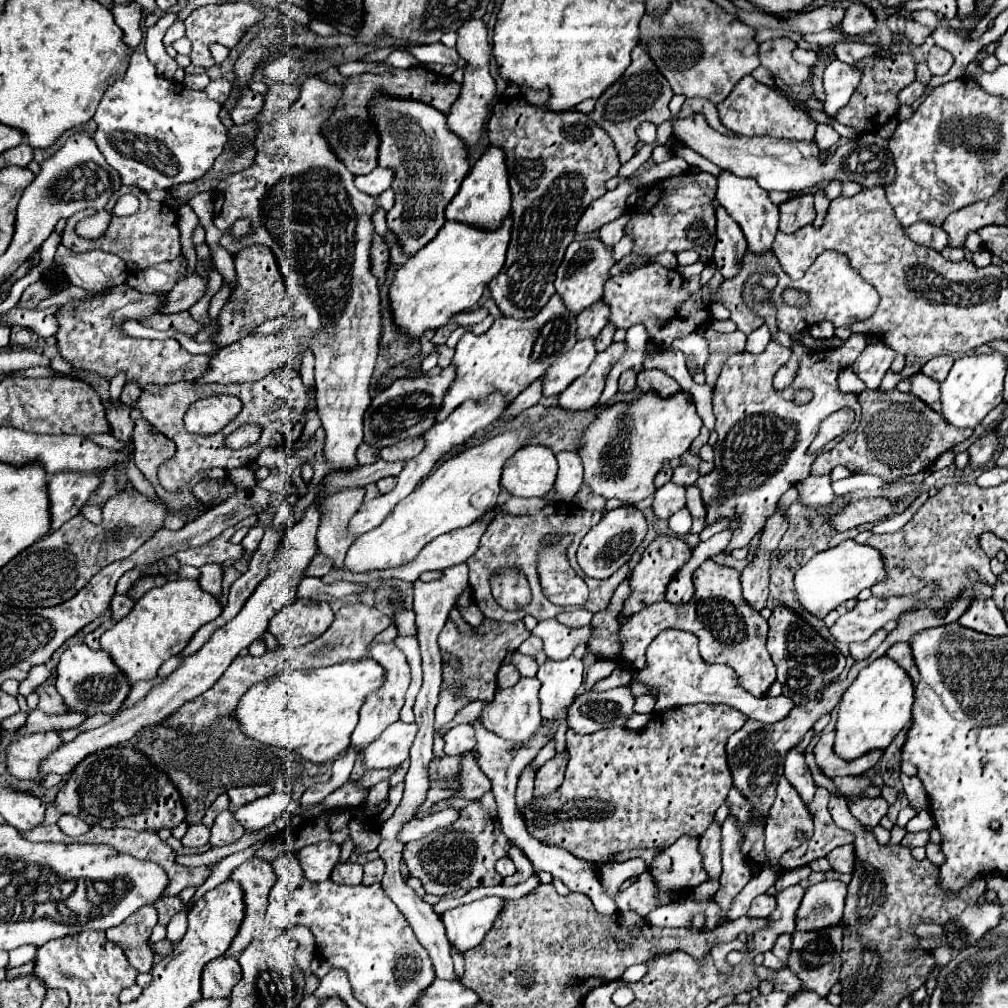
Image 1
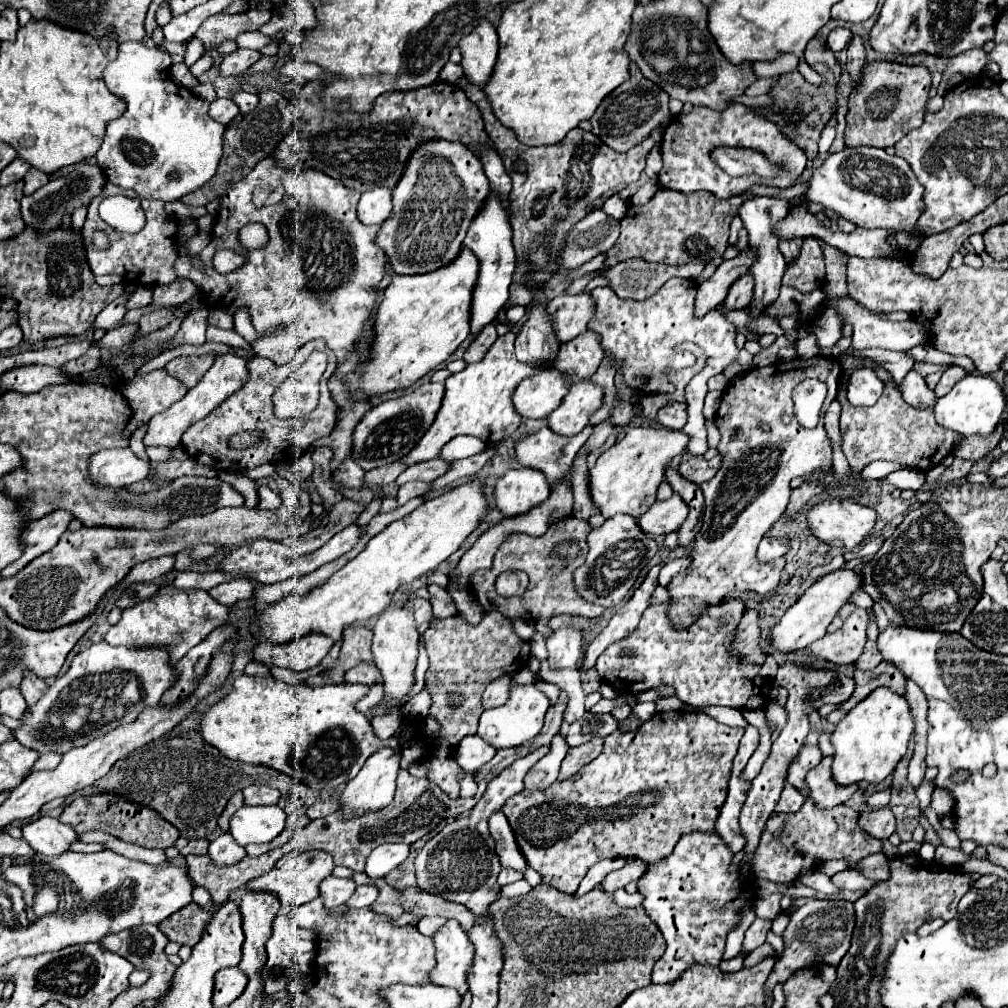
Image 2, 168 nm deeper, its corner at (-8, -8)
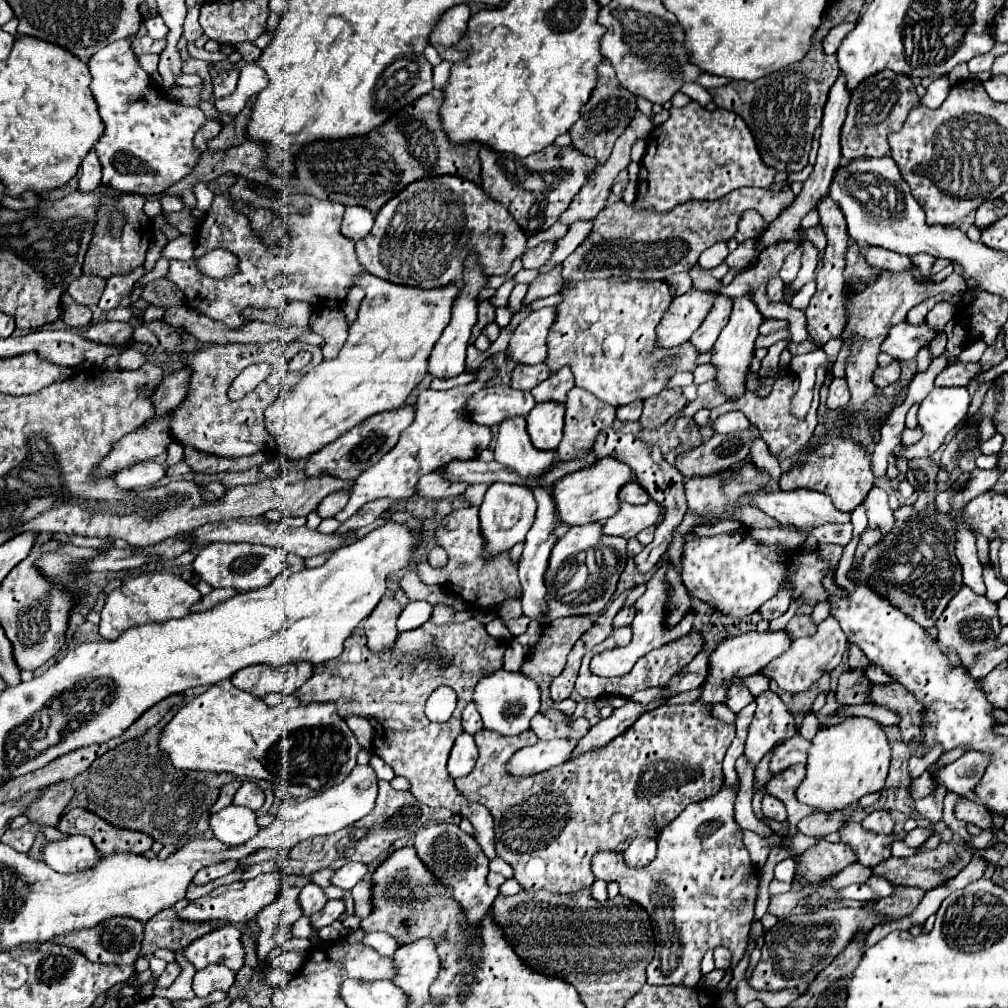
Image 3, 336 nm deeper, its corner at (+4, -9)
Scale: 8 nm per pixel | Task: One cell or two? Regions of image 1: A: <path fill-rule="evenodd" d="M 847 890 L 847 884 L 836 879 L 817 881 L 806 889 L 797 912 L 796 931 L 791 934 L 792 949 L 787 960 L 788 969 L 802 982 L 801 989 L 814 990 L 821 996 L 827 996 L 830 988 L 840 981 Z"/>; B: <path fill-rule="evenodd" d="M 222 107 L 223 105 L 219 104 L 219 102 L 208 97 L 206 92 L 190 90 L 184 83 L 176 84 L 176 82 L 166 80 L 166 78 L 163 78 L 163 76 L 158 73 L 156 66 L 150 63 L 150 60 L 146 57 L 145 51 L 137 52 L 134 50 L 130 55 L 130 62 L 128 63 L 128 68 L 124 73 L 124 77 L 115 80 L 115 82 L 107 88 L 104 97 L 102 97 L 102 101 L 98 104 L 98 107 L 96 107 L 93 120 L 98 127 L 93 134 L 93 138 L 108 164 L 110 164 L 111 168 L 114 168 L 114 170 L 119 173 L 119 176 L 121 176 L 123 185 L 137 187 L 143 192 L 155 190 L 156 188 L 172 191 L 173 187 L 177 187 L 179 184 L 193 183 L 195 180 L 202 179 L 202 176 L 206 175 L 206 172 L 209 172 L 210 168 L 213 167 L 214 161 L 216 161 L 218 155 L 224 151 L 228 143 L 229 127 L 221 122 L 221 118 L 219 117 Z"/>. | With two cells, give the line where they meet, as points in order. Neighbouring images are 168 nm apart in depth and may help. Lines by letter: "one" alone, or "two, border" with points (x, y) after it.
A: two, border (842, 921), (840, 920), (835, 924), (820, 928), (796, 931)
B: one

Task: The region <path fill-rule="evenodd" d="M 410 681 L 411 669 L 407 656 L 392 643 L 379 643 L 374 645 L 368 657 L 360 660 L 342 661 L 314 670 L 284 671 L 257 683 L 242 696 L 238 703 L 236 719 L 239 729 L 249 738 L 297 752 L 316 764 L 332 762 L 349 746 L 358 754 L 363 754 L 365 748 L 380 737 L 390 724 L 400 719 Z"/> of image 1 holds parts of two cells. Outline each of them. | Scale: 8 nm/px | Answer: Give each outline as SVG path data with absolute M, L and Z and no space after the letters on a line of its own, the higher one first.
M379 643L374 645L369 652L369 657L377 660L386 672L386 682L382 689L366 697L366 701L359 712L359 721L351 736L350 748L354 748L358 754L363 754L365 748L369 747L390 724L394 724L400 719L400 712L405 704L405 692L411 681L411 669L407 661L407 656L392 643Z
M369 656L314 670L284 671L248 689L238 703L237 723L258 742L297 752L316 764L332 762L349 748L366 697L385 682L385 668Z

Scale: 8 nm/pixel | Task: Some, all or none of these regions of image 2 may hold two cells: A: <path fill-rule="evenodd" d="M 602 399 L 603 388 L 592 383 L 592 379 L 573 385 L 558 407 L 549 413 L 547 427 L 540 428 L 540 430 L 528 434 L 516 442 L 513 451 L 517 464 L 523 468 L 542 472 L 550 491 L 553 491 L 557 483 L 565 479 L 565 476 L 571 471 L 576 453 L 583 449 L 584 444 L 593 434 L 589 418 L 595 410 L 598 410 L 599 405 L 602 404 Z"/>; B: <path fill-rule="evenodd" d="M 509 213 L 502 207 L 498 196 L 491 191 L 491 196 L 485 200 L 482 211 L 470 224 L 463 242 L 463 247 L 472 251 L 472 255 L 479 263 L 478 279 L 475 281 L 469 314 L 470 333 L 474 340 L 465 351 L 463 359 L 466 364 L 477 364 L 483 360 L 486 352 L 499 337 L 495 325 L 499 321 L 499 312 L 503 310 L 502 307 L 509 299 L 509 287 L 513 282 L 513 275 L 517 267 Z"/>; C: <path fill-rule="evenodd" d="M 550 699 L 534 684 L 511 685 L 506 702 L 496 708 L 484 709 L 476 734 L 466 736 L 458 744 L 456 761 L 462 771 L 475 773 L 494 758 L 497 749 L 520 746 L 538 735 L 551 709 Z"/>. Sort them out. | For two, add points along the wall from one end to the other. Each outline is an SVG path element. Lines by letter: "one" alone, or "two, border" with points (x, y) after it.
A: two, border (588, 425), (576, 435), (570, 436), (557, 435), (547, 426)
B: two, border (497, 318), (488, 323), (474, 339)
C: two, border (477, 734), (487, 741), (496, 749)

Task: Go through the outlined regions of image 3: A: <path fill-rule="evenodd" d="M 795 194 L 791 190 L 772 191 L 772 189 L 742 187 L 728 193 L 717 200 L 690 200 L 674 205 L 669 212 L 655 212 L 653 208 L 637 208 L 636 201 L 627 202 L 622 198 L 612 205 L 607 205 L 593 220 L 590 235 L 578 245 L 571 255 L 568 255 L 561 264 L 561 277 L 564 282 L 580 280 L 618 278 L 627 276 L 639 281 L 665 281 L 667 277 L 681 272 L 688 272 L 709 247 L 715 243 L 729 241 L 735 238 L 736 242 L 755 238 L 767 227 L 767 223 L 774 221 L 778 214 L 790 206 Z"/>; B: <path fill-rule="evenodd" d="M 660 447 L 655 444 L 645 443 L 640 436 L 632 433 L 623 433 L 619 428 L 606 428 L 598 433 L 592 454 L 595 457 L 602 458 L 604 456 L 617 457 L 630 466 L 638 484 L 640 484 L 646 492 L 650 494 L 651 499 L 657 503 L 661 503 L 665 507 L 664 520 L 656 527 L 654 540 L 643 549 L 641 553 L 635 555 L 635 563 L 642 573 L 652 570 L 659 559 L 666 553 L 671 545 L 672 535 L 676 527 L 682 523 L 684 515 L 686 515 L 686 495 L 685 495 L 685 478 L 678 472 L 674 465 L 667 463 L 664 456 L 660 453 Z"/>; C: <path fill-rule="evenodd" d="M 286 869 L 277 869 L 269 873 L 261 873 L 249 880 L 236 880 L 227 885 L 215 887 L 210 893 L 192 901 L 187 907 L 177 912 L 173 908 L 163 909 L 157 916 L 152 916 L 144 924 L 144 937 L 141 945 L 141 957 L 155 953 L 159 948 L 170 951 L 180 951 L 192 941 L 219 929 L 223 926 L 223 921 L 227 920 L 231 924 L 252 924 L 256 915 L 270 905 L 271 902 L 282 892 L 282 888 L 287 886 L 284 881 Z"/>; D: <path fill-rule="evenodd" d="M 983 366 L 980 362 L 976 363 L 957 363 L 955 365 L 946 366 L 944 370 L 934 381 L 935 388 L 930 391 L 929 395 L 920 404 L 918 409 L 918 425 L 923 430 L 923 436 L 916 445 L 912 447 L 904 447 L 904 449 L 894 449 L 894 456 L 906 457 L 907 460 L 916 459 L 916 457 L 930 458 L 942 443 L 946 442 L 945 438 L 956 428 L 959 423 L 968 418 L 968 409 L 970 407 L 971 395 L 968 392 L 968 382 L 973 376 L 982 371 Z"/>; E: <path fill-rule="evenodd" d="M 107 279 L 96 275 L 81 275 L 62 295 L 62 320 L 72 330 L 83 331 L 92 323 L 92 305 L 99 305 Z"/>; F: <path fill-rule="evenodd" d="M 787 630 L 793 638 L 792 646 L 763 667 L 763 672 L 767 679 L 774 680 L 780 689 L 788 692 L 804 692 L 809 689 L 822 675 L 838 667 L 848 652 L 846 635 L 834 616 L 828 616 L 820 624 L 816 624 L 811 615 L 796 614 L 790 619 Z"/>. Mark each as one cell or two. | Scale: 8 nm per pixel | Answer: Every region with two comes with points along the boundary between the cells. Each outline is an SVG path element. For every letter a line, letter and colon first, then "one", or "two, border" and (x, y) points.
A: two, border (767, 222), (753, 208), (747, 208), (739, 216), (733, 234), (734, 237)
B: one
C: two, border (178, 912), (177, 916), (183, 920), (223, 920)
D: two, border (935, 387), (959, 385), (966, 387)
E: two, border (67, 291), (78, 304), (89, 308)
F: two, border (817, 624), (817, 628), (812, 634), (799, 636), (793, 640)

